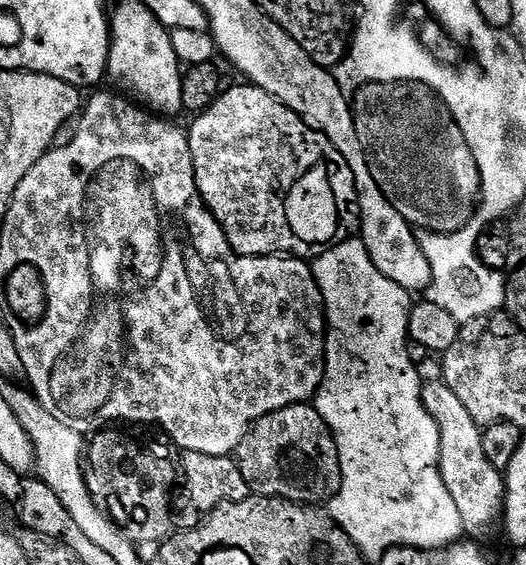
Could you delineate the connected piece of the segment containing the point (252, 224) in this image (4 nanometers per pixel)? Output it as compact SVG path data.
M241 83L233 89L225 88L216 102L207 110L206 116L216 121L212 133L200 133L189 140L192 162L196 168L196 182L200 194L222 227L230 247L242 257L282 255L282 235L286 229L286 213L279 211L290 207L286 195L300 195L304 181L292 181L292 177L304 177L308 173L308 126L292 110L260 89Z

